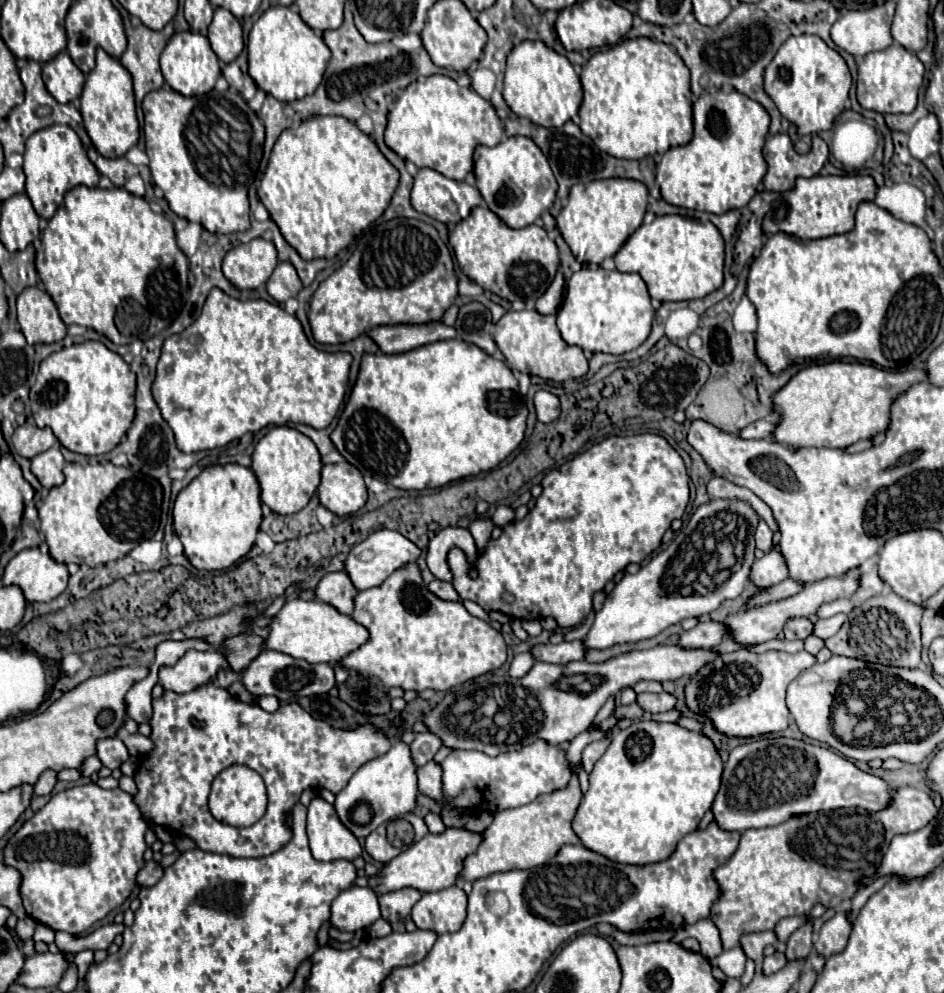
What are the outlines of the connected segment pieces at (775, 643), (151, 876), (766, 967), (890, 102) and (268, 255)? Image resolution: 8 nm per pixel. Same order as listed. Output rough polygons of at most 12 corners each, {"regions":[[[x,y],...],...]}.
{"regions":[[[778,638],[766,642],[769,649],[797,652],[804,648],[803,640]],[[154,862],[138,874],[140,886],[154,886],[164,876],[164,866]],[[774,952],[764,958],[764,974],[774,974],[784,968],[784,952]],[[900,44],[858,66],[858,102],[914,112],[924,66]],[[264,238],[232,248],[224,276],[254,290],[274,272],[276,248]]]}

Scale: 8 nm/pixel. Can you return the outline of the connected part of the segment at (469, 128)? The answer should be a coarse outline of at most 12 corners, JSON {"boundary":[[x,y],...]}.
{"boundary":[[448,76],[410,84],[386,146],[464,180],[505,136],[494,106]]}

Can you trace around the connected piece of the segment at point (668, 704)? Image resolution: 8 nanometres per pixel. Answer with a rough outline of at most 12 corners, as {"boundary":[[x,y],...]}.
{"boundary":[[638,694],[638,704],[652,714],[676,708],[676,696]]}

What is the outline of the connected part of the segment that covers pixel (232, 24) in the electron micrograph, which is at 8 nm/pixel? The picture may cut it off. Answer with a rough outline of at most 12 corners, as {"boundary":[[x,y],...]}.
{"boundary":[[216,8],[208,28],[212,50],[232,62],[244,48],[240,22]]}

